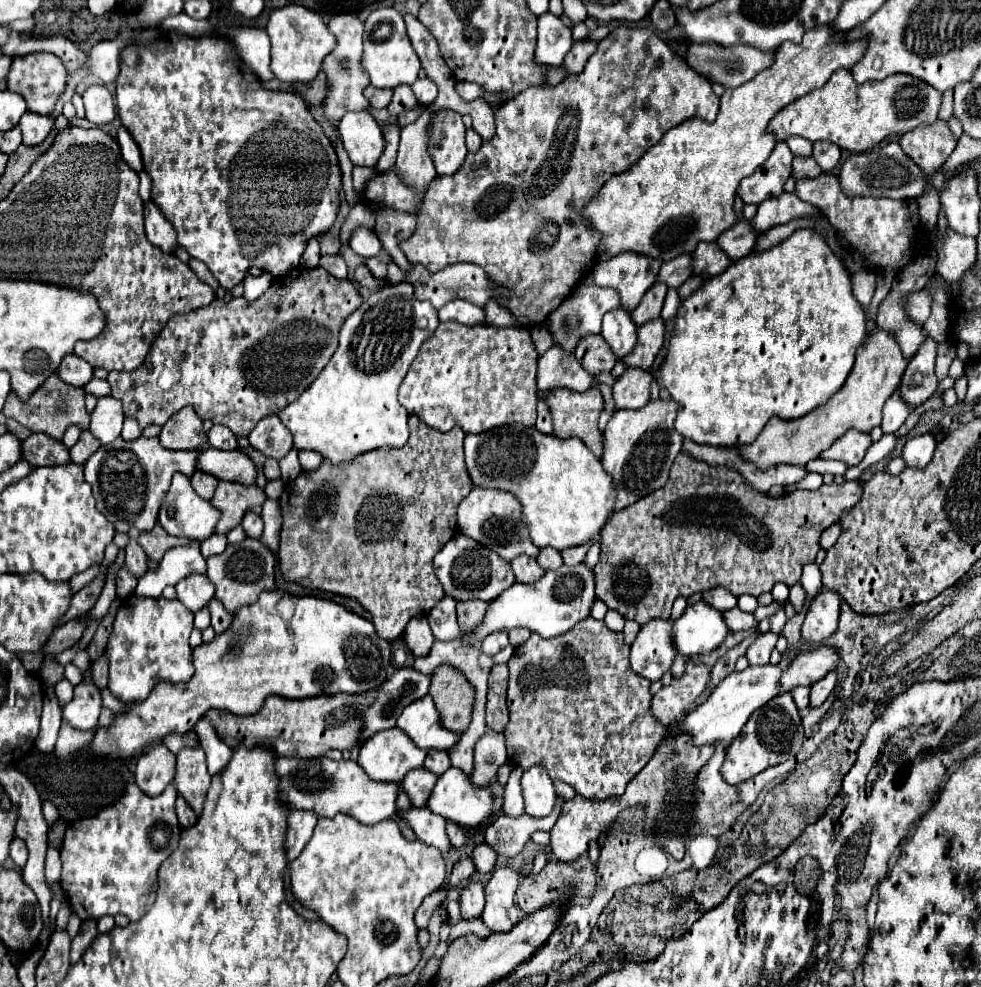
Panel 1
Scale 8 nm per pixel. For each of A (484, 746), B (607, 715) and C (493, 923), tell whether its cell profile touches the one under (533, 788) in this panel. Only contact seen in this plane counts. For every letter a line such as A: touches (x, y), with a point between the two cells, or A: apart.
A: apart
B: touches (542, 768)
C: apart

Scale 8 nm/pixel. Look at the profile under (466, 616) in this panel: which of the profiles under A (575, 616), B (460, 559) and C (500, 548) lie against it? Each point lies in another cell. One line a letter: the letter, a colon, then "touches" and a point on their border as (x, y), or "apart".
A: touches (481, 622)
B: touches (474, 599)
C: apart

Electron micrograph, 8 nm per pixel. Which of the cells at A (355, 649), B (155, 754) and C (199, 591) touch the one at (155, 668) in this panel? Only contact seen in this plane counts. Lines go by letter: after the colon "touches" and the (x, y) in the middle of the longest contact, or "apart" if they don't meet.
A: touches (169, 681)
B: apart
C: touches (185, 606)

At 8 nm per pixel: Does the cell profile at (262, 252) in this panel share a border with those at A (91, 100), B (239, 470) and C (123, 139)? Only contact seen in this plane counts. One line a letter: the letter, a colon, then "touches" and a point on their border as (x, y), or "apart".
A: touches (115, 102)
B: apart
C: touches (135, 143)

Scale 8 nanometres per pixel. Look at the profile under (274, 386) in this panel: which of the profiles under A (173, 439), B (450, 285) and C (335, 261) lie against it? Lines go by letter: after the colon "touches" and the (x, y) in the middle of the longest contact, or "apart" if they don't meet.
A: touches (184, 407)
B: apart
C: touches (332, 273)

